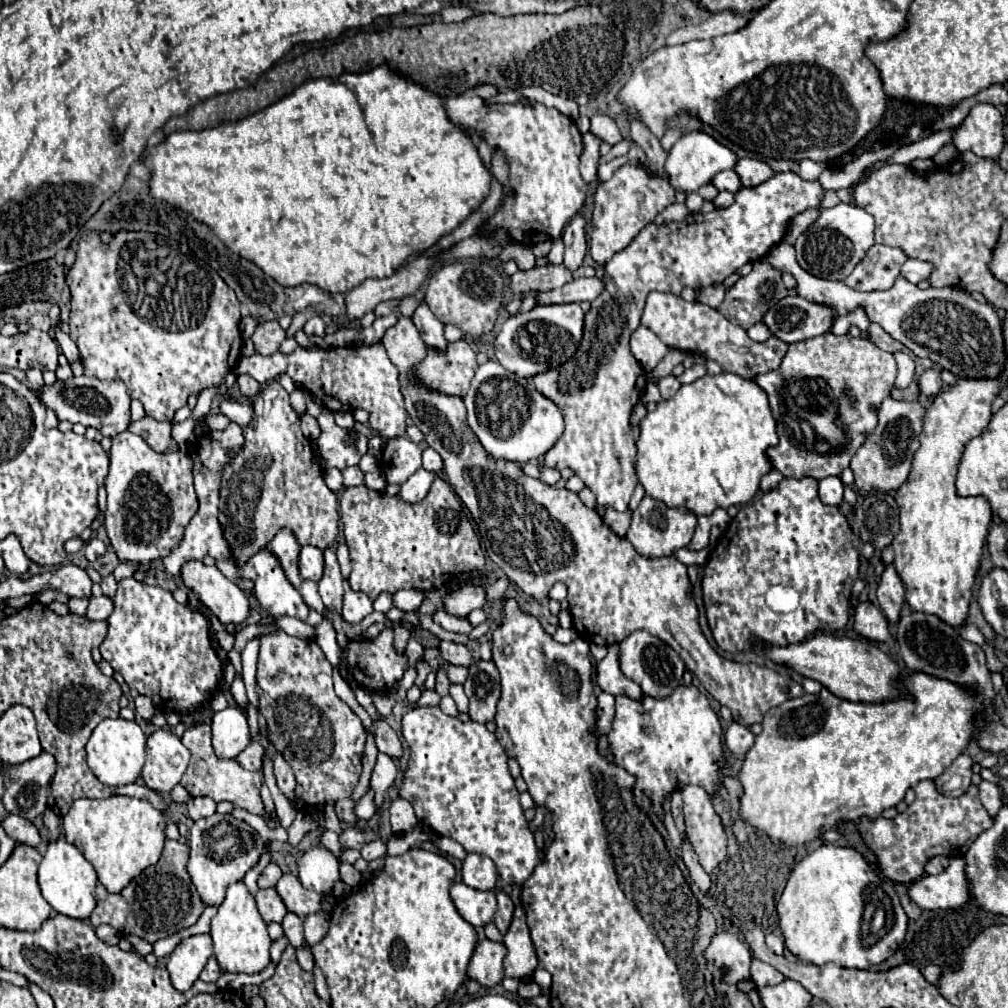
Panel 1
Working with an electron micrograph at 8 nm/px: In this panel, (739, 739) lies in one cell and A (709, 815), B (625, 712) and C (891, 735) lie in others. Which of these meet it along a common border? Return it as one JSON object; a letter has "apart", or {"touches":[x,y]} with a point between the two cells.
{"A":"apart","B":{"touches":[722,735]},"C":{"touches":[750,747]}}

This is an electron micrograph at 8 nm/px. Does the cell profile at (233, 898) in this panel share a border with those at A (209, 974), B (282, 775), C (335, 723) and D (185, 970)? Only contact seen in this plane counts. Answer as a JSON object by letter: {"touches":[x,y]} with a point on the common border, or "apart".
{"A":{"touches":[217,963]},"B":"apart","C":"apart","D":{"touches":[212,943]}}

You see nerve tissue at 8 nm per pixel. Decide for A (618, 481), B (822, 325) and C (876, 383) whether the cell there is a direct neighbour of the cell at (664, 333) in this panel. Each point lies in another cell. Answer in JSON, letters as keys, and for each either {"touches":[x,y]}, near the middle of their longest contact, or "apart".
{"A":{"touches":[649,294]},"B":{"touches":[780,339]},"C":{"touches":[775,368]}}

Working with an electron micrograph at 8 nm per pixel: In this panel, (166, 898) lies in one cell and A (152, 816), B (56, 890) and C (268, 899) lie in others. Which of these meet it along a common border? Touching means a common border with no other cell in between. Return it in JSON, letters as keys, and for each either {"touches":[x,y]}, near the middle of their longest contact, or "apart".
{"A":{"touches":[137,876]},"B":{"touches":[95,902]},"C":"apart"}

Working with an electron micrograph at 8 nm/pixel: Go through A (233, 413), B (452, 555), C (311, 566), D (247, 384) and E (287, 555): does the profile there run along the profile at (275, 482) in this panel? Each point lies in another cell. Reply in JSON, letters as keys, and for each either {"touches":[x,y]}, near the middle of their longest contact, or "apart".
{"A":{"touches":[252,416]},"B":{"touches":[338,510]},"C":{"touches":[312,546]},"D":{"touches":[258,393]},"E":{"touches":[288,530]}}

